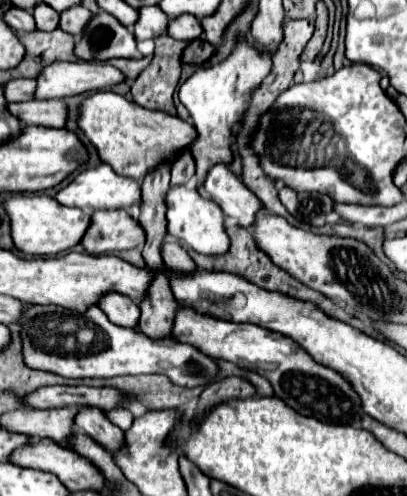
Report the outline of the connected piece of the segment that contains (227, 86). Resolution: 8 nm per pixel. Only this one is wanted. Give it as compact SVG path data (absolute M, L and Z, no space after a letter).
M250 37L242 39L234 53L222 63L212 67L198 67L198 71L180 87L180 101L190 111L190 117L194 119L194 127L198 131L198 141L194 141L190 147L196 163L198 187L202 187L208 171L216 163L230 165L234 161L232 127L242 123L242 117L250 105L252 89L256 89L272 69L270 55L256 53L256 49L248 41Z

